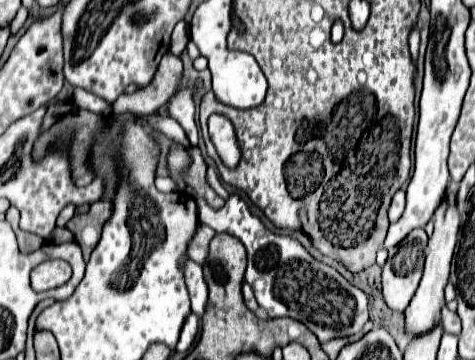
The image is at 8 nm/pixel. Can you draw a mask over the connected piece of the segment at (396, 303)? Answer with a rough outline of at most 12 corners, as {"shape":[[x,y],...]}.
{"shape":[[421,260],[407,274],[385,262],[381,294],[391,310],[403,312],[419,286]]}

